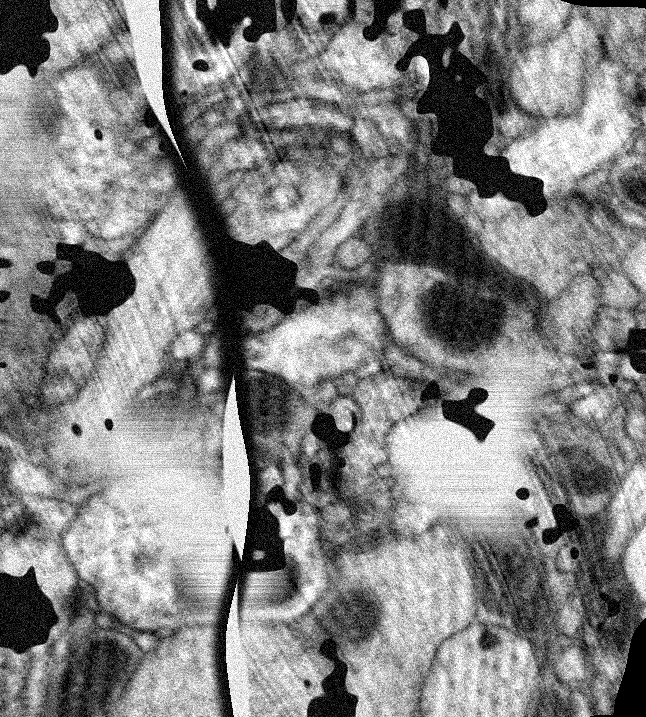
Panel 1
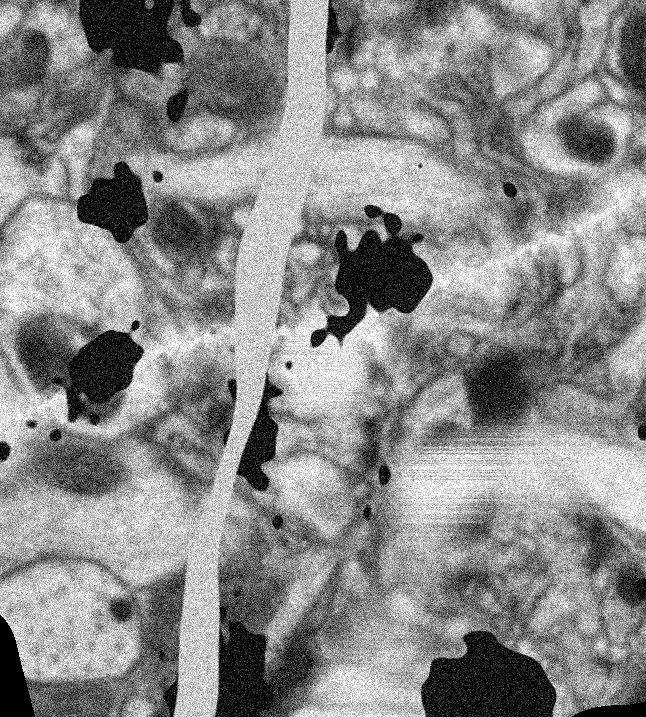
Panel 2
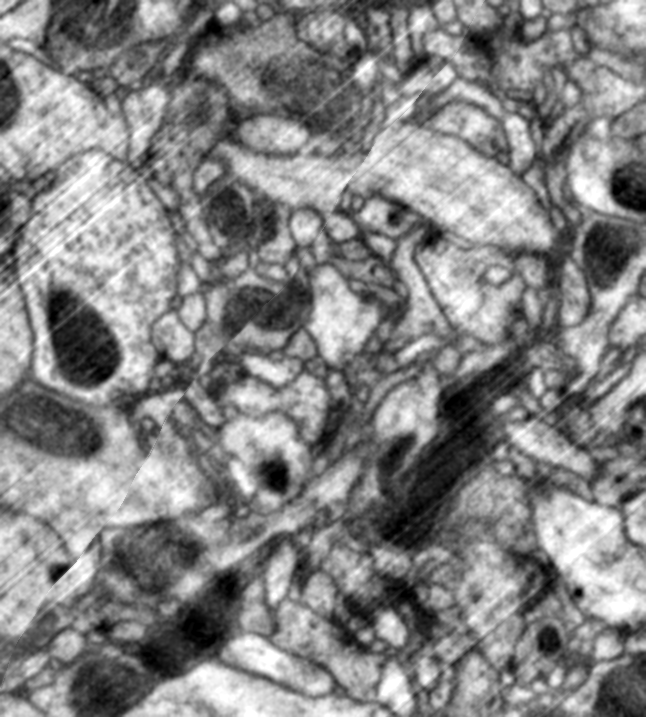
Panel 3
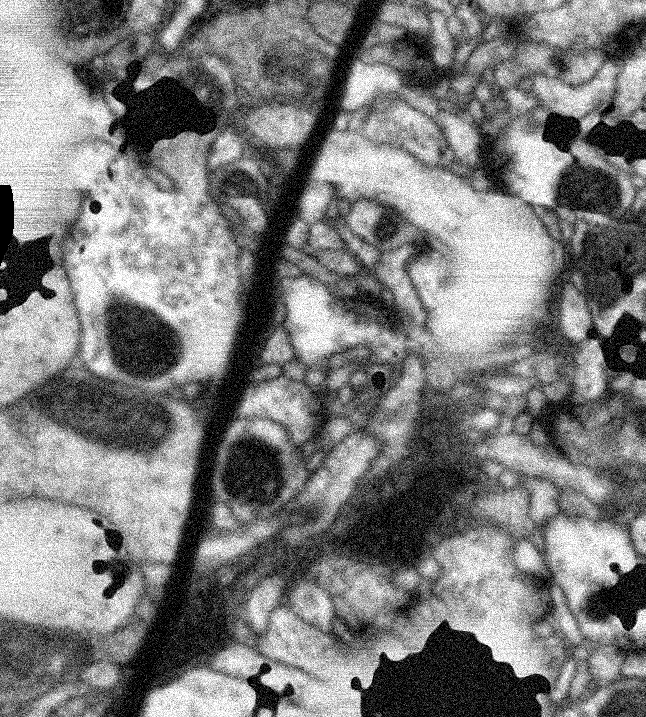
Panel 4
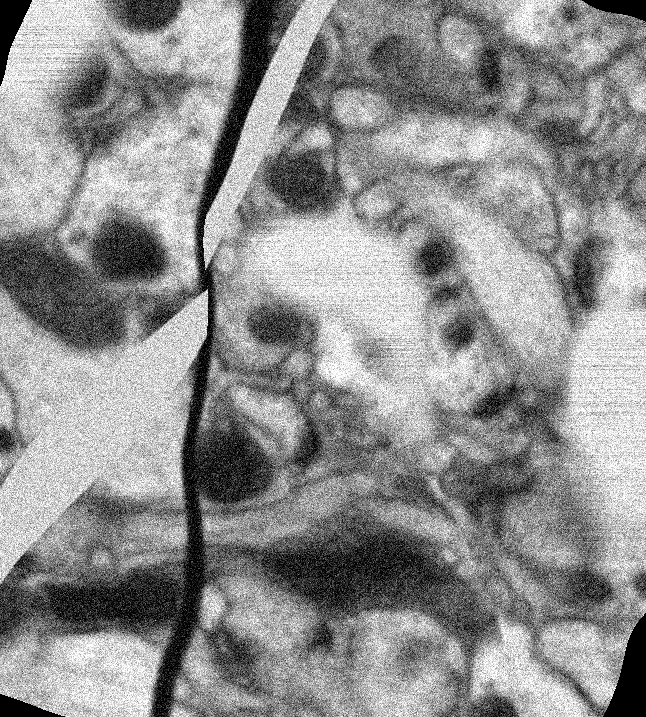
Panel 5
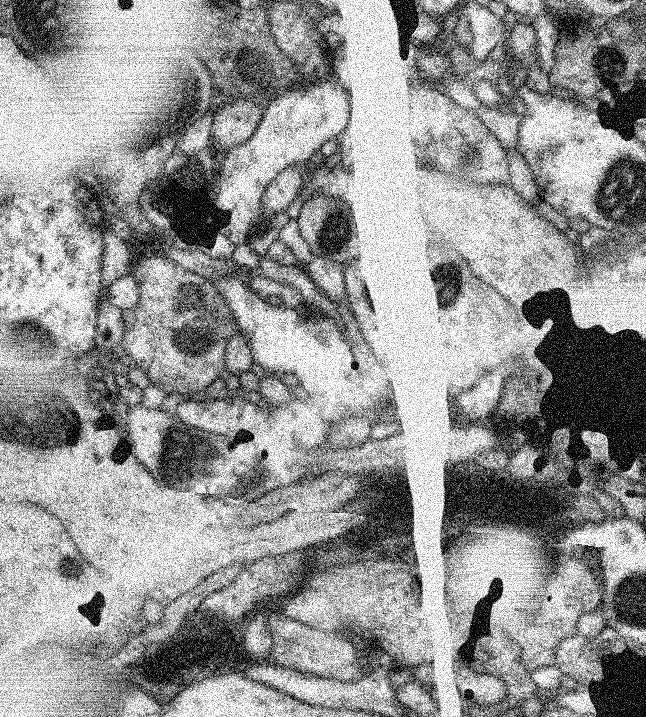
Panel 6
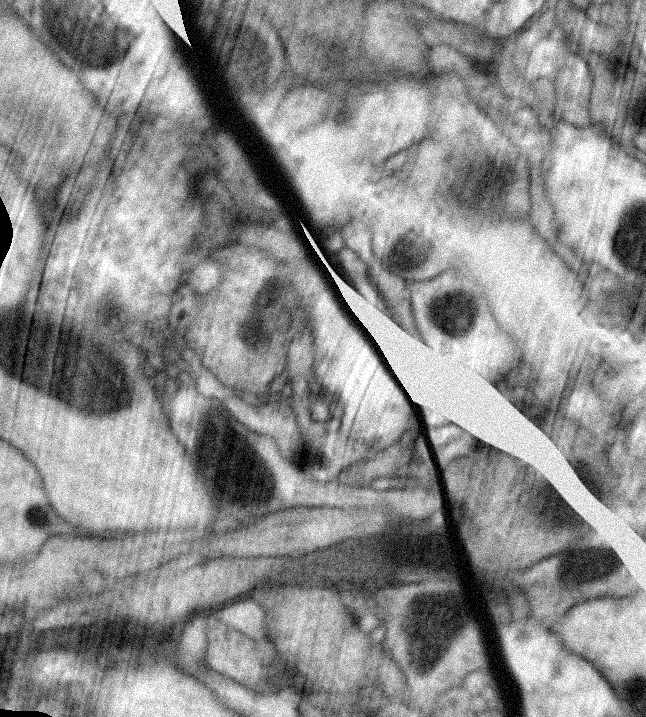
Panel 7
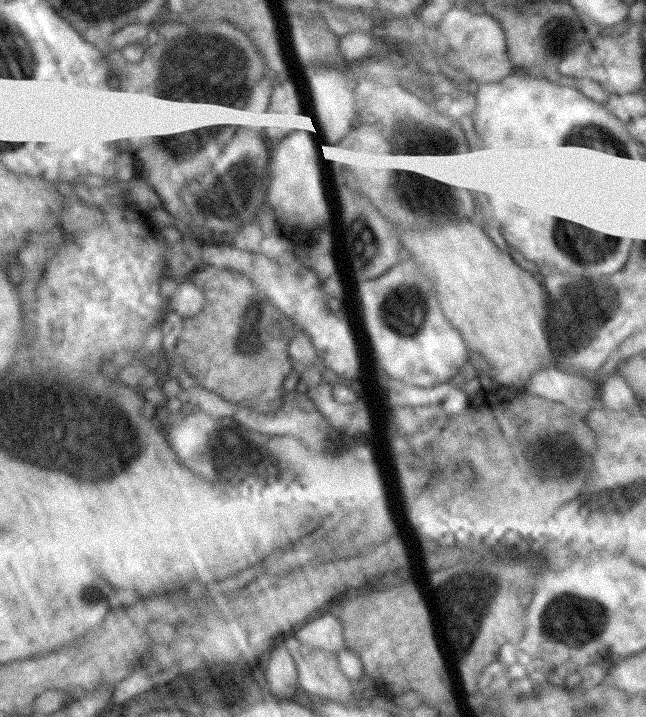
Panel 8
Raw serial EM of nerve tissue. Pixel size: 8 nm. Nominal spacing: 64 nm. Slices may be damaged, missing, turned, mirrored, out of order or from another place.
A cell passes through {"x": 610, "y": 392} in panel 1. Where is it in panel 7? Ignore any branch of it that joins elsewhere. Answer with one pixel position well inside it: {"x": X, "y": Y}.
{"x": 249, "y": 617}

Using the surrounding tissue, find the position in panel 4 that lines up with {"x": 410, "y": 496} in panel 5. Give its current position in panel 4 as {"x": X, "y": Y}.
{"x": 434, "y": 426}

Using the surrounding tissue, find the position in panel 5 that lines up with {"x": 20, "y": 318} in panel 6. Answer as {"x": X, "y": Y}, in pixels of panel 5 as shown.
{"x": 133, "y": 228}

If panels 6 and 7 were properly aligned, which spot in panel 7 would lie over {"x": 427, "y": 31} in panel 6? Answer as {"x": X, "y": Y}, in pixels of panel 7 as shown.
{"x": 485, "y": 50}

